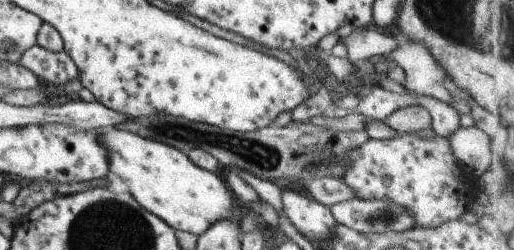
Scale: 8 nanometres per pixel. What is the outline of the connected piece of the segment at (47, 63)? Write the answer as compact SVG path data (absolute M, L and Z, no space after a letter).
M35 43L23 52L19 64L44 83L63 85L79 80L77 66L63 50L47 51Z

